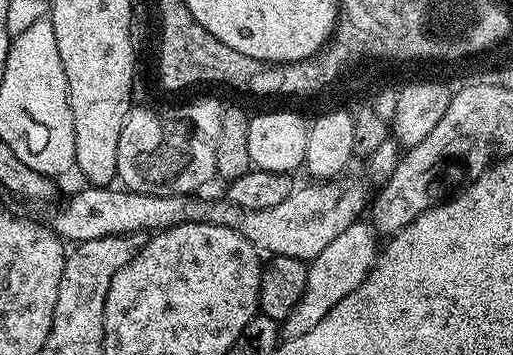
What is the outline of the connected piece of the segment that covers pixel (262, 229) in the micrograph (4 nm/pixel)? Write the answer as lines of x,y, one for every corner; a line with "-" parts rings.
334,179
327,183
310,183
314,185
299,184
283,199
276,207
264,207
264,211
248,211
244,207
236,207
228,199
222,201
205,201
202,195
144,195
143,193
132,193
125,187
85,187
75,197
70,197
54,213
54,218
49,219
48,225
63,242
81,243
100,239
108,235
122,235
124,233
144,233
171,229
182,225
186,221
192,223
212,223
220,227
228,227
240,235
244,235
254,245
255,249
266,255
277,255
280,257
291,257
300,259
307,263
314,260
336,235
344,231
352,222
363,216
368,205
368,193
358,181
346,181
347,179

